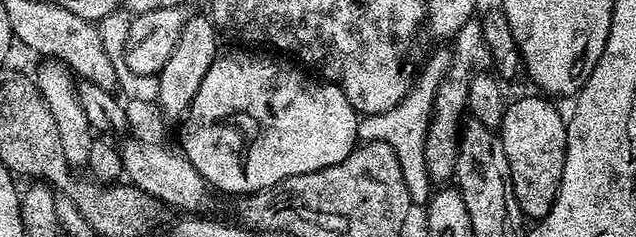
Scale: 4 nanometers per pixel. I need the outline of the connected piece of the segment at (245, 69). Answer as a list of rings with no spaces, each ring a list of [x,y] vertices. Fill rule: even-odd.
[[[240,49],[244,51],[224,51],[221,50],[219,54],[216,56],[216,60],[210,65],[210,69],[206,69],[206,77],[202,77],[202,85],[198,85],[198,93],[194,97],[194,101],[191,105],[188,106],[188,110],[186,114],[183,116],[182,124],[184,123],[184,128],[180,131],[180,143],[179,146],[182,148],[182,154],[184,154],[188,160],[194,165],[194,169],[198,169],[198,173],[201,177],[206,180],[213,188],[216,187],[220,191],[229,191],[232,195],[240,195],[239,197],[247,197],[249,195],[253,195],[255,191],[265,191],[267,187],[273,187],[274,185],[278,185],[278,181],[282,181],[283,179],[289,179],[290,177],[298,177],[302,173],[314,173],[318,169],[326,169],[330,165],[338,165],[342,161],[346,161],[346,157],[349,155],[351,151],[358,145],[358,138],[356,133],[356,127],[358,122],[358,113],[354,108],[350,105],[350,101],[346,97],[346,93],[342,93],[342,89],[339,85],[330,83],[327,81],[321,81],[319,78],[313,77],[311,74],[305,73],[299,66],[291,67],[288,63],[279,63],[276,59],[267,59],[264,55],[251,55],[251,50],[248,49]]]

